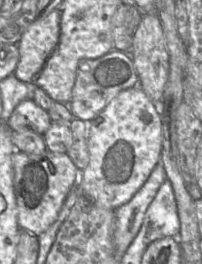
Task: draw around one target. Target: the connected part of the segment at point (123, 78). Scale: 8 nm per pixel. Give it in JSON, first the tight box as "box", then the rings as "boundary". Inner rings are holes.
{"box":[70,49,139,121],"boundary":[[[113,49],[96,59],[80,60],[79,67],[70,101],[70,111],[73,114],[73,118],[90,121],[120,91],[139,86],[138,75],[132,59],[117,49]]]}

